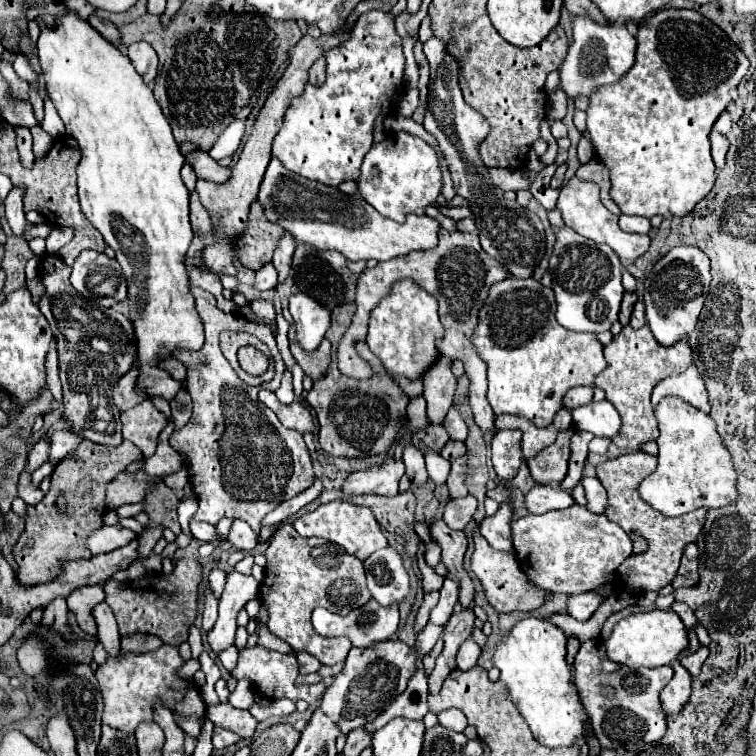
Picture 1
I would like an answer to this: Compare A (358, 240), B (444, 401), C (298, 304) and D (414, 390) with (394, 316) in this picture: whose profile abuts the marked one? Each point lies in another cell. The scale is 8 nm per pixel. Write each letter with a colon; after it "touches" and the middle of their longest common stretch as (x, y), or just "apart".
A: apart
B: touches (431, 367)
C: apart
D: touches (407, 378)

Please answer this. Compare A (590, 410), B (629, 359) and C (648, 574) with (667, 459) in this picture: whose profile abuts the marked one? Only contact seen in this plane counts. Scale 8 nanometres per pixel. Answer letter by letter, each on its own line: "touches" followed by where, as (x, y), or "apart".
A: apart
B: touches (656, 421)
C: touches (653, 507)

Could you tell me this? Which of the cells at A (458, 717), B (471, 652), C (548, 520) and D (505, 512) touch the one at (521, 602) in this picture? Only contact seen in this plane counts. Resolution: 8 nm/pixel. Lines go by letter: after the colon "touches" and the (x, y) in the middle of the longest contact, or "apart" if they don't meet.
A: apart
B: apart
C: touches (527, 575)
D: touches (489, 543)

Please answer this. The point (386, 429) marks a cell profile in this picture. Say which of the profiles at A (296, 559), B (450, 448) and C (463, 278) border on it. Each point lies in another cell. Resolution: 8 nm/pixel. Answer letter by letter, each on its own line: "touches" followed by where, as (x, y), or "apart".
A: apart
B: apart
C: touches (352, 376)

